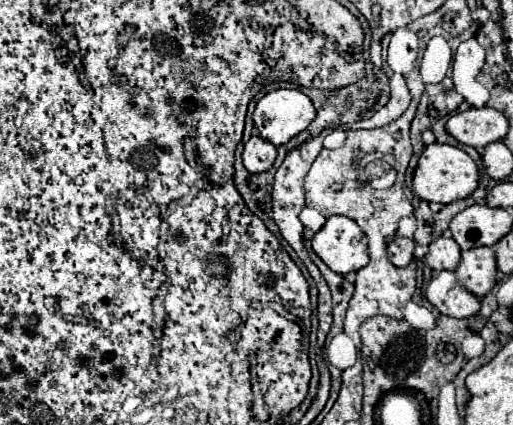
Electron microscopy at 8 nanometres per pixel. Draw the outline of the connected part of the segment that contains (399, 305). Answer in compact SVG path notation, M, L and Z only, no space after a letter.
M369 241L369 263L357 271L355 293L347 307L345 317L345 333L357 341L359 325L373 315L389 315L395 319L403 319L403 307L415 293L415 271L417 263L409 263L407 267L395 267L385 251L385 241Z

